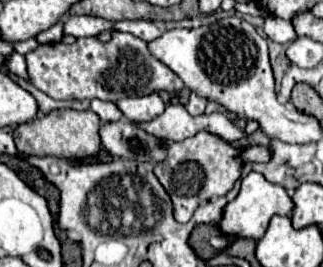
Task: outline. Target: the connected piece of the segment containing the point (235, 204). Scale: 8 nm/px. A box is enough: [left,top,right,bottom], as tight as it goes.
[219,172,293,240]

